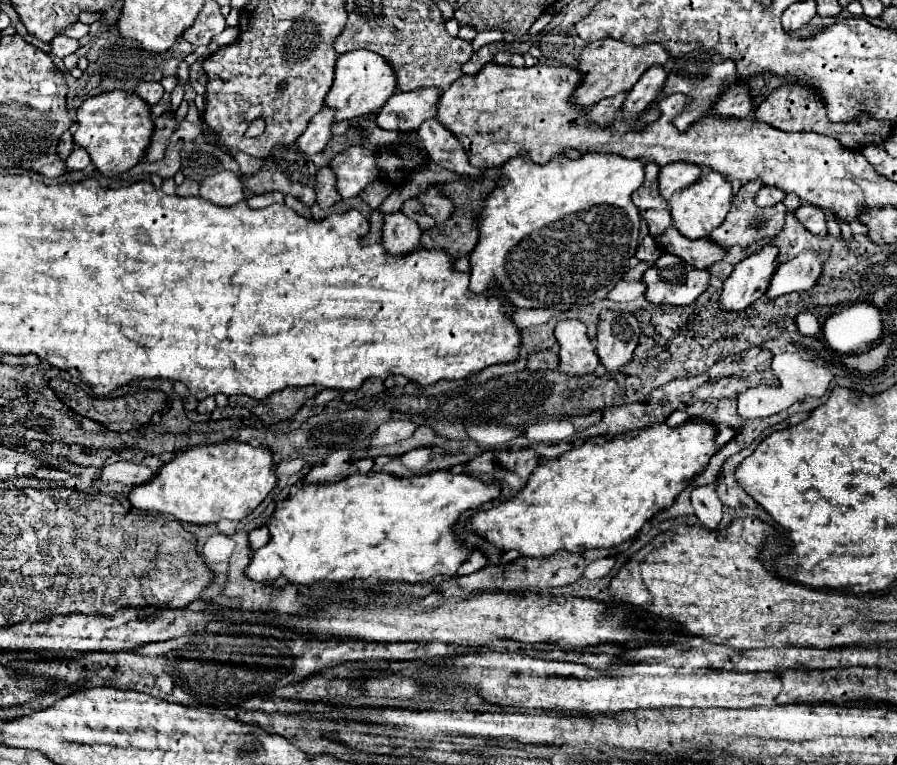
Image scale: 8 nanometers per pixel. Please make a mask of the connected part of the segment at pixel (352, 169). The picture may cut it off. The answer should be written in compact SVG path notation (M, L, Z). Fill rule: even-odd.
M348 147L334 159L330 159L328 167L336 175L336 191L348 199L356 197L364 187L378 179L376 153L362 147Z

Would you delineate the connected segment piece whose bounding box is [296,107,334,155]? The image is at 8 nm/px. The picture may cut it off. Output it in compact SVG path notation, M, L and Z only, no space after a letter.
M324 107L322 111L318 111L310 123L308 129L298 137L296 145L298 149L302 149L302 153L306 155L314 155L320 153L324 149L324 145L330 139L330 127L332 127L332 117L334 117L334 109Z

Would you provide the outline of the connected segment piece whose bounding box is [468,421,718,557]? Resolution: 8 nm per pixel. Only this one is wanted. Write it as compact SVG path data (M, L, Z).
M686 421L680 427L668 427L666 423L648 425L646 429L636 429L622 437L610 437L604 443L586 441L582 447L570 449L558 459L540 463L522 491L488 511L478 511L468 521L468 529L504 551L516 549L526 557L550 557L558 549L578 553L598 547L616 547L634 539L646 521L670 507L676 495L706 469L710 457L718 451L716 435L718 431L710 423Z

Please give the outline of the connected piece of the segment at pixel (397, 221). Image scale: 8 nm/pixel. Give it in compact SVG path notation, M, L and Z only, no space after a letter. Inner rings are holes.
M392 213L384 217L384 229L382 229L382 245L386 253L394 257L404 257L412 253L420 243L422 231L418 229L416 221L408 219L404 213Z

